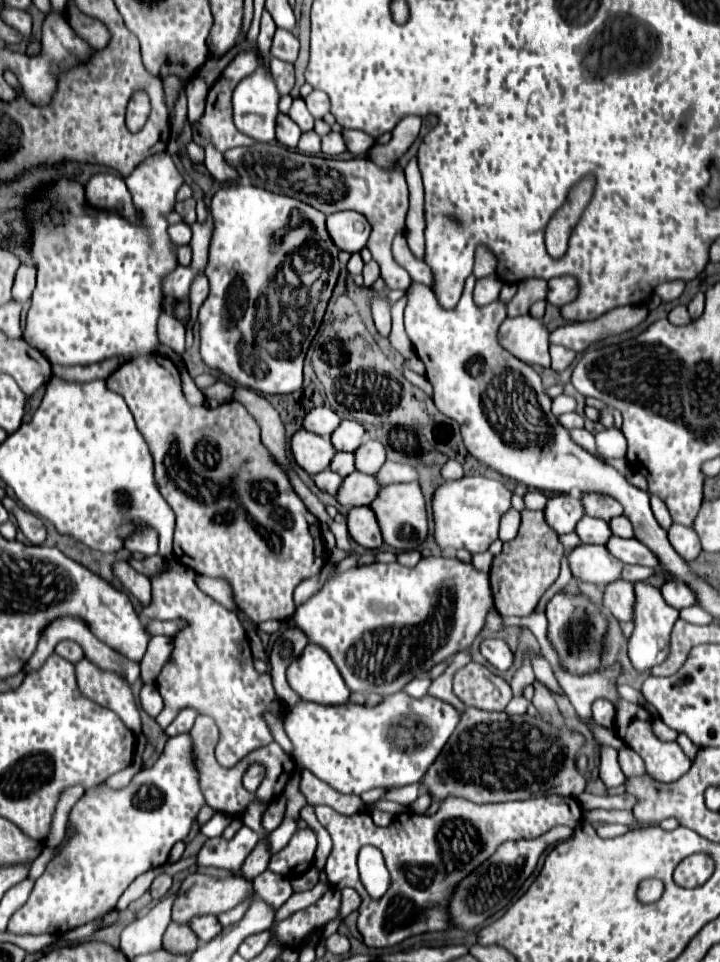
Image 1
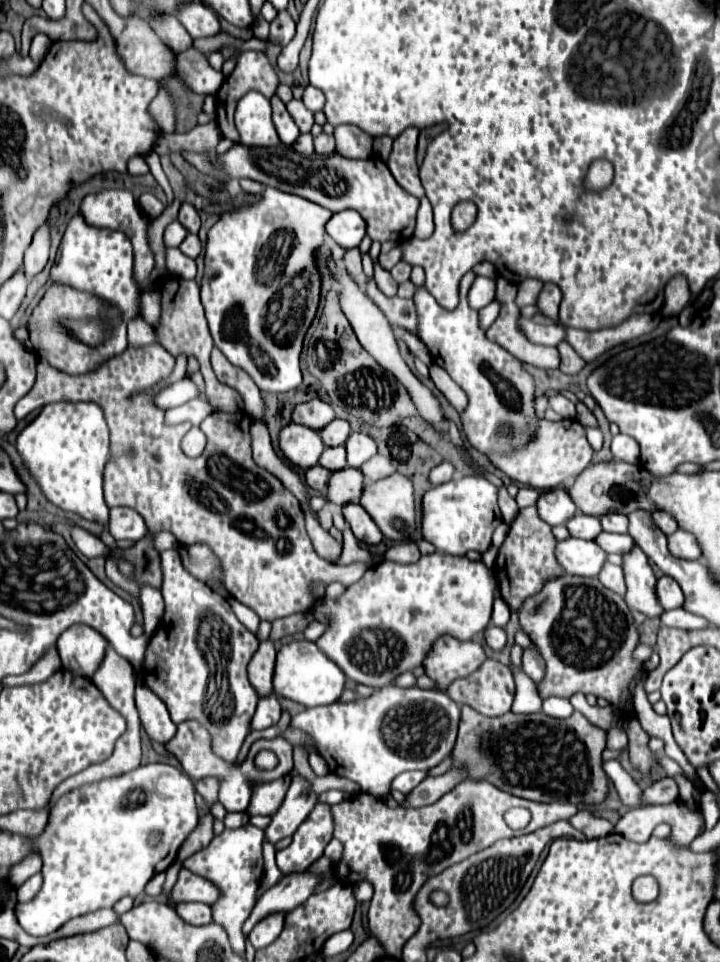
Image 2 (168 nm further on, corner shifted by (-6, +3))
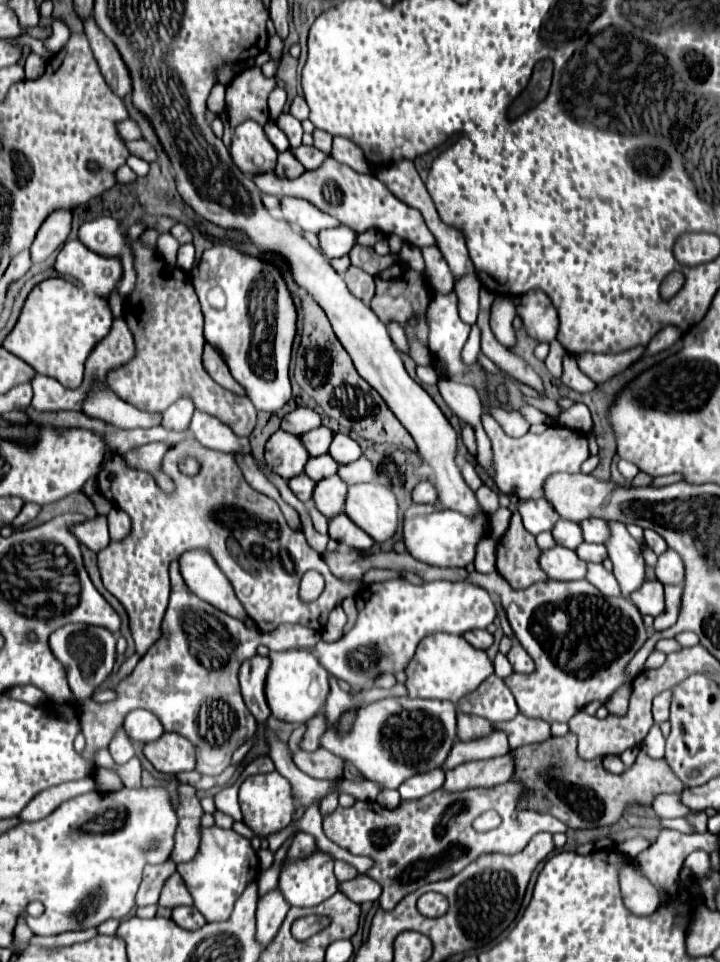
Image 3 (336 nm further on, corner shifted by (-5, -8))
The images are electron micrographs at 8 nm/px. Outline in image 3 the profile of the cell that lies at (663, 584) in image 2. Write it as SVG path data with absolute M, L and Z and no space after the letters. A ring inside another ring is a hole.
M646 580L638 592L632 592L630 600L642 614L658 616L664 610L664 586L658 580Z

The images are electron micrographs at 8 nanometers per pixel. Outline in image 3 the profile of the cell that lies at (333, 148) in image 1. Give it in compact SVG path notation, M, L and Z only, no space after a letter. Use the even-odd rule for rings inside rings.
M298 146L298 148L290 148L290 152L296 156L296 160L300 160L300 164L304 164L306 170L318 168L318 166L324 162L324 158L326 158L326 154L320 152L320 150L316 150L314 146Z

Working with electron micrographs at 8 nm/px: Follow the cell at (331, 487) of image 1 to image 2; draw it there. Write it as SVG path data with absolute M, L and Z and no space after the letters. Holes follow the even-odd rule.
M315 465L311 469L307 469L305 473L305 481L311 489L317 489L319 493L325 493L327 491L327 483L329 483L329 477L331 477L331 471L321 467L321 465Z

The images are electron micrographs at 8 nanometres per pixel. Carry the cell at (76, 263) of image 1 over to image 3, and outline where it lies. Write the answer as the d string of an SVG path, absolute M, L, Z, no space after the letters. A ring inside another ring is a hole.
M70 240L70 242L66 242L62 246L62 250L56 256L54 268L56 268L56 272L60 276L72 276L72 278L76 278L78 282L84 284L86 292L94 292L94 294L98 294L102 298L106 298L110 292L116 292L116 284L118 284L118 280L122 276L122 266L120 266L118 258L96 256L80 240Z

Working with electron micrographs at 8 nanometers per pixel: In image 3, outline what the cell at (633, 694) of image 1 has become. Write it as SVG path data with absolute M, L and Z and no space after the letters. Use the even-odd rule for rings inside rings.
M666 690L666 692L662 692L662 694L658 694L658 696L654 698L652 712L654 712L654 722L656 722L656 724L668 720L670 702L672 702L672 690Z

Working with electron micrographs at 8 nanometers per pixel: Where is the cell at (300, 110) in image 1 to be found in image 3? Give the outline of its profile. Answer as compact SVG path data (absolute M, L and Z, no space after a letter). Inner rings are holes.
M282 114L278 120L276 120L276 126L288 136L288 142L292 148L300 146L302 144L302 126L300 126L300 120L296 120L294 116L290 114Z

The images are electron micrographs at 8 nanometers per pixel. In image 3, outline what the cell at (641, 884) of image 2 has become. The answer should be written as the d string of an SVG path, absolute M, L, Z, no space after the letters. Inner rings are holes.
M634 864L620 868L620 890L624 906L636 916L650 916L660 906L658 890Z

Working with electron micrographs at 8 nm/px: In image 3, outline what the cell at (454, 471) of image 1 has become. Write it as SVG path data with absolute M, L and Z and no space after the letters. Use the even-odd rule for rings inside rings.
M420 482L414 492L412 492L412 500L416 504L434 504L436 502L436 490L430 482Z

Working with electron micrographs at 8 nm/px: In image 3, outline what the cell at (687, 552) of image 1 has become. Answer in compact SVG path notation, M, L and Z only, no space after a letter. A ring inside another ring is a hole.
M666 550L658 556L656 562L656 578L662 584L682 584L684 582L684 564L682 558L674 550Z

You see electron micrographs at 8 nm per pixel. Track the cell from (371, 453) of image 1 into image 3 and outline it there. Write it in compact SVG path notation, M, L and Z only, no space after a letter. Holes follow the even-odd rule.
M336 432L336 436L332 438L332 448L328 448L328 454L334 456L338 464L348 464L358 460L362 456L362 450L350 436Z

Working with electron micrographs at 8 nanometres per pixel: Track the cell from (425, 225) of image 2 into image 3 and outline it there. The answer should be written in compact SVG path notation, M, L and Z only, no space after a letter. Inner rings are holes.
M436 246L422 248L422 256L426 260L426 280L436 290L436 294L452 292L452 272L448 272L448 264L444 264L444 256L440 256L440 250Z

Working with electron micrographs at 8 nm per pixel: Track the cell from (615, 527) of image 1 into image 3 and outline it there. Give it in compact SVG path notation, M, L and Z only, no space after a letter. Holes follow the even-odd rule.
M600 518L582 520L580 528L584 532L584 540L586 542L604 542L608 538L608 534L610 534L606 520L600 520Z

